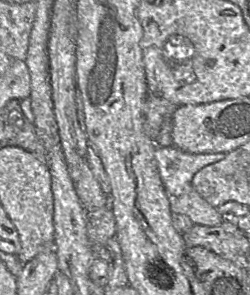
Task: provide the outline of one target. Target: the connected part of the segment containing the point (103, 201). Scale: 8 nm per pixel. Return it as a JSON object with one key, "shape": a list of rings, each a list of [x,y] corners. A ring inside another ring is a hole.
{"shape":[[[86,155],[80,164],[80,169],[69,169],[69,174],[79,200],[88,213],[107,204],[107,195],[101,191],[98,182],[92,176],[86,163]]]}

